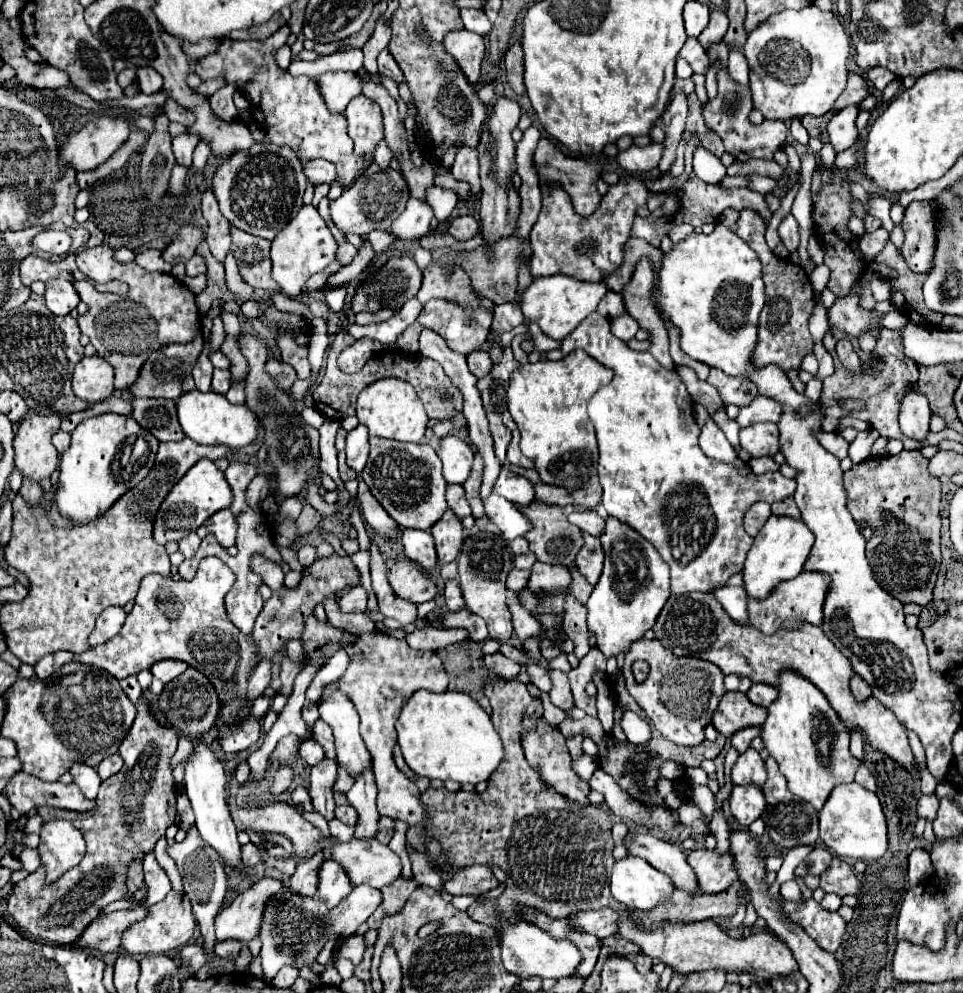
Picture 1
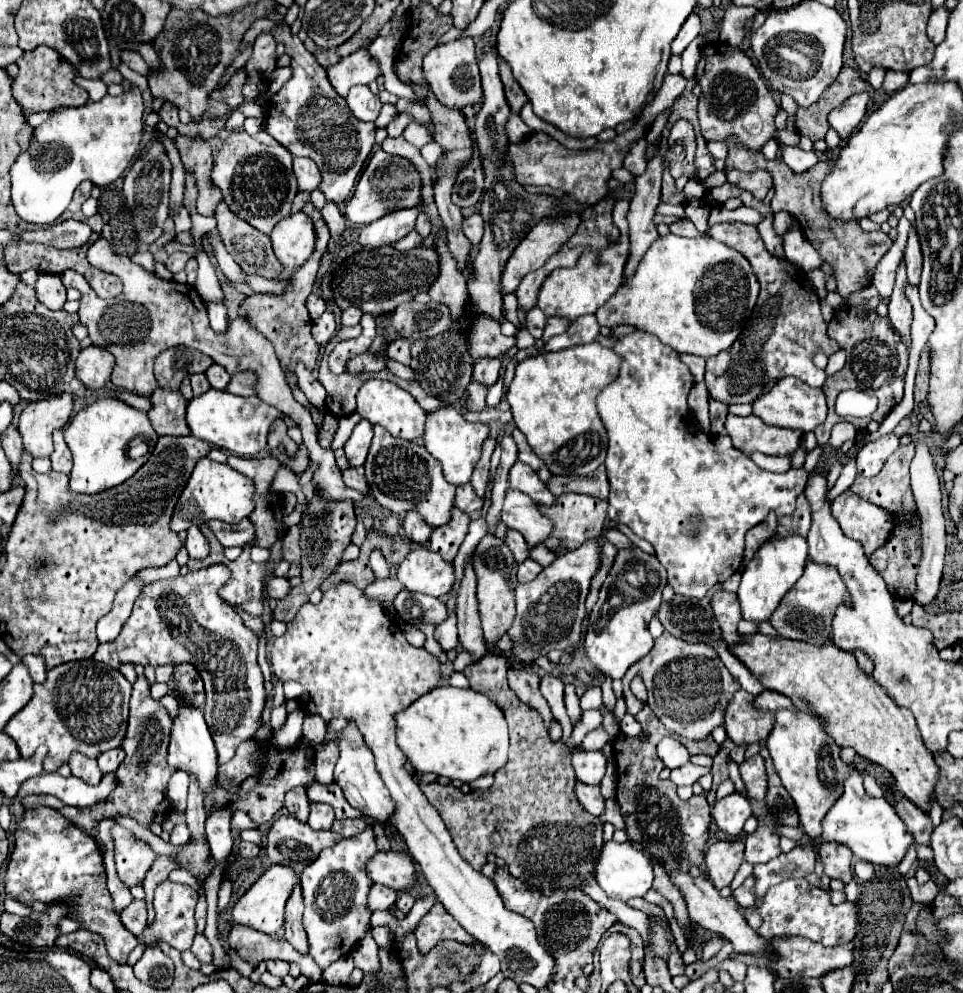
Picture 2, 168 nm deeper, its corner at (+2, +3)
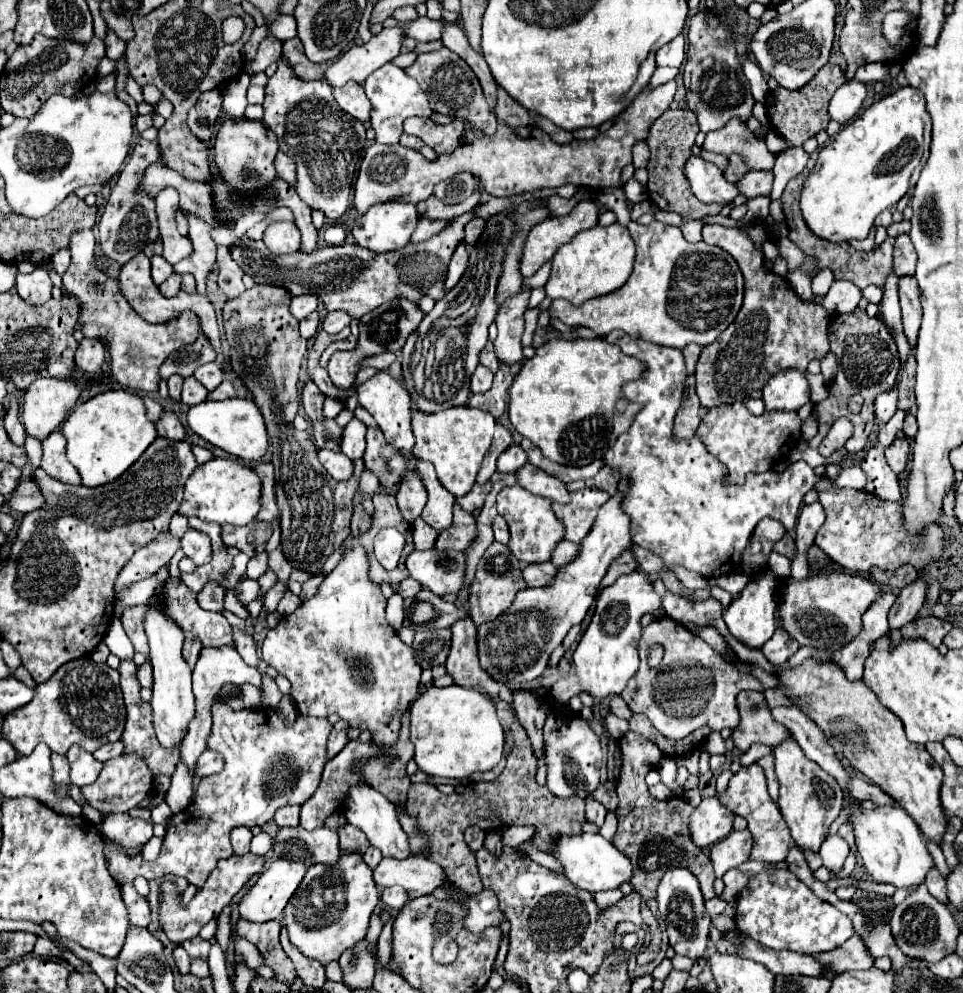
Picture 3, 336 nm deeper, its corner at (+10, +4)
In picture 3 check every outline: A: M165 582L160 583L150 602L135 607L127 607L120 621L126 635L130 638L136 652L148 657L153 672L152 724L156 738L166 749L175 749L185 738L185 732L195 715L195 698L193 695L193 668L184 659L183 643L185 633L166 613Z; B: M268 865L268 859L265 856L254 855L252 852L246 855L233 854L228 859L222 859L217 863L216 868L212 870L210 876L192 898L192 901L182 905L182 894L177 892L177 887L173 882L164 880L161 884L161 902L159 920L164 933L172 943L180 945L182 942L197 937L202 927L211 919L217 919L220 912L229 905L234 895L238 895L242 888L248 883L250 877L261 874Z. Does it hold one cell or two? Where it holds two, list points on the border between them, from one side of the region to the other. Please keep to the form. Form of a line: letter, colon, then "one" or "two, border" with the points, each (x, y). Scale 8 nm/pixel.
A: two, border (147, 604), (144, 613), (143, 630), (147, 638), (148, 656)
B: one

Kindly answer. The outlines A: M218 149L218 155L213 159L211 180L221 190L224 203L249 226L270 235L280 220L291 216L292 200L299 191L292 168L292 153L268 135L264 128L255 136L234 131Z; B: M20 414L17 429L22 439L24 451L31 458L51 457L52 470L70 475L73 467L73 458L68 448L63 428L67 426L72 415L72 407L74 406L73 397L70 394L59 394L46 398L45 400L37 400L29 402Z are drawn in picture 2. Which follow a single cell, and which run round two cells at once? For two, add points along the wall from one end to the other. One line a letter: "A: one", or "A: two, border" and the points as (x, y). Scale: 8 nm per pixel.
A: one
B: two, border (62, 429), (57, 428), (52, 433), (53, 447), (51, 456)

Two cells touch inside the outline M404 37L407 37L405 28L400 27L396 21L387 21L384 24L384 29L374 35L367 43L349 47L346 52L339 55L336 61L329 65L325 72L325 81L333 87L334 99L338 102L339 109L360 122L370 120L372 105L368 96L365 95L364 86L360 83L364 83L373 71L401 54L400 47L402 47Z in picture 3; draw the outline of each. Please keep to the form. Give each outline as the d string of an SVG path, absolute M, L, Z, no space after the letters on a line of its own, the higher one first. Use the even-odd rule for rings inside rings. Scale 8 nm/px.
M387 21L384 29L363 45L353 45L339 55L325 72L325 81L333 88L349 81L364 83L373 71L400 55L405 28L396 21Z
M349 81L342 87L333 88L333 95L339 109L360 122L370 120L372 105L365 95L364 86Z

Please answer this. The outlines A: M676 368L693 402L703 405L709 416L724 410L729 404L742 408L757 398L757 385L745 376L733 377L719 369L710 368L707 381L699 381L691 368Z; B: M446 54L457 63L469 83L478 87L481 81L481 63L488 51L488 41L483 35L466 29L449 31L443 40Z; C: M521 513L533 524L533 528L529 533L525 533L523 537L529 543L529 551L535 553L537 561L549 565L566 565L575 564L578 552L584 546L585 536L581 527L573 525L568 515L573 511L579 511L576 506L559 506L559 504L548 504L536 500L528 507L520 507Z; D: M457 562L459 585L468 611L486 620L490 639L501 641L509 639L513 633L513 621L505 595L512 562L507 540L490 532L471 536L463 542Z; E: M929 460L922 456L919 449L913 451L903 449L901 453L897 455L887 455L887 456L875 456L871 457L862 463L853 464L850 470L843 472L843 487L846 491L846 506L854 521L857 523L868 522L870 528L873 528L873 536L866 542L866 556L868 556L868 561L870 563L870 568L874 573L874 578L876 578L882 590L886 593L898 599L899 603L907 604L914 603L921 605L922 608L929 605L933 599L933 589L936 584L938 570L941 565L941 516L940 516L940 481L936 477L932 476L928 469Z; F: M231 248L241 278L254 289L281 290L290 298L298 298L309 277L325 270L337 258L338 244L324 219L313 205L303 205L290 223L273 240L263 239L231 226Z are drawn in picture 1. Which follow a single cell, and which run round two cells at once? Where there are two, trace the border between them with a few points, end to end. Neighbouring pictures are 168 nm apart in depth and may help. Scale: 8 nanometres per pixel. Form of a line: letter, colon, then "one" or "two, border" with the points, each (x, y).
A: two, border (706, 381), (717, 390), (721, 401), (725, 405)
B: one
C: one
D: one
E: one
F: two, border (271, 240), (269, 249), (270, 273), (280, 289)

